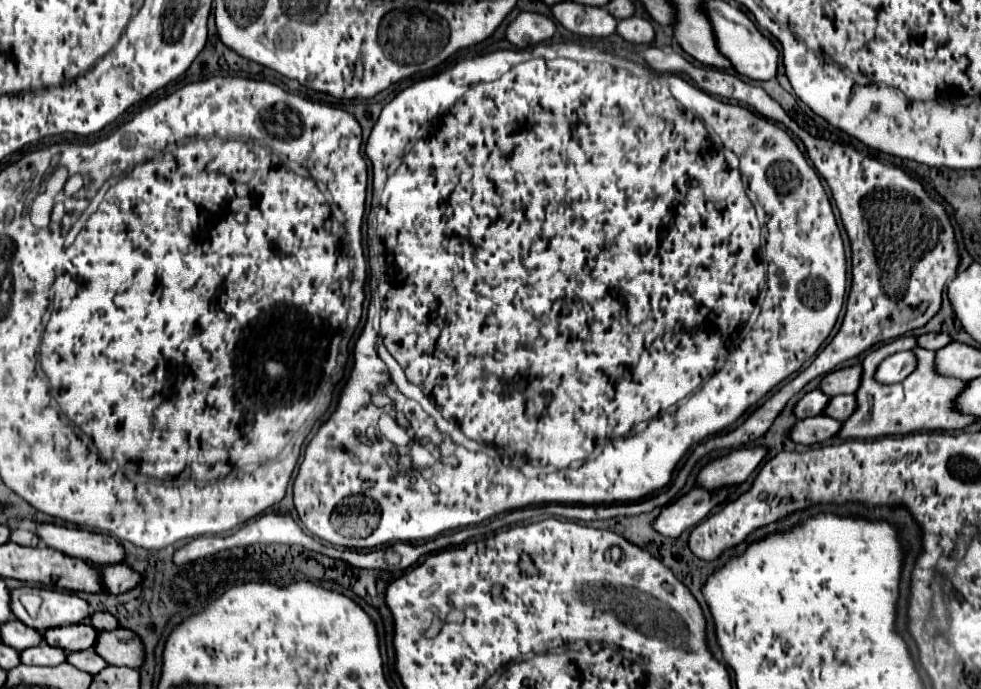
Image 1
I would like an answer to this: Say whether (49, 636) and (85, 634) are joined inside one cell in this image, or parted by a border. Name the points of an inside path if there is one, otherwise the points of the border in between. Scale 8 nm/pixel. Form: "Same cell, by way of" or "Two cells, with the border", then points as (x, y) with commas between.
Same cell, by way of (67, 634)

